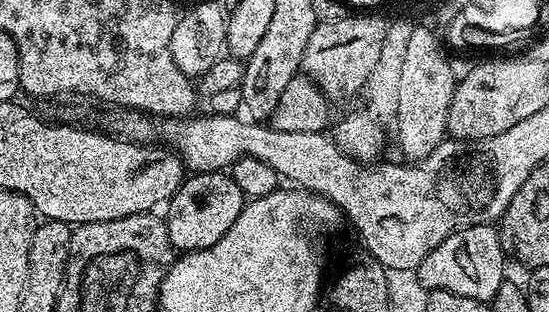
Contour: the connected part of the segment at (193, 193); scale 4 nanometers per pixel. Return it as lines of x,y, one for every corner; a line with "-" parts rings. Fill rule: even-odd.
227,172
197,173
185,176
178,187
178,191
167,202
166,220
168,234
173,249
192,253
196,249
214,247
230,227
234,227
234,219
243,211
246,204
244,192
234,183
234,179

